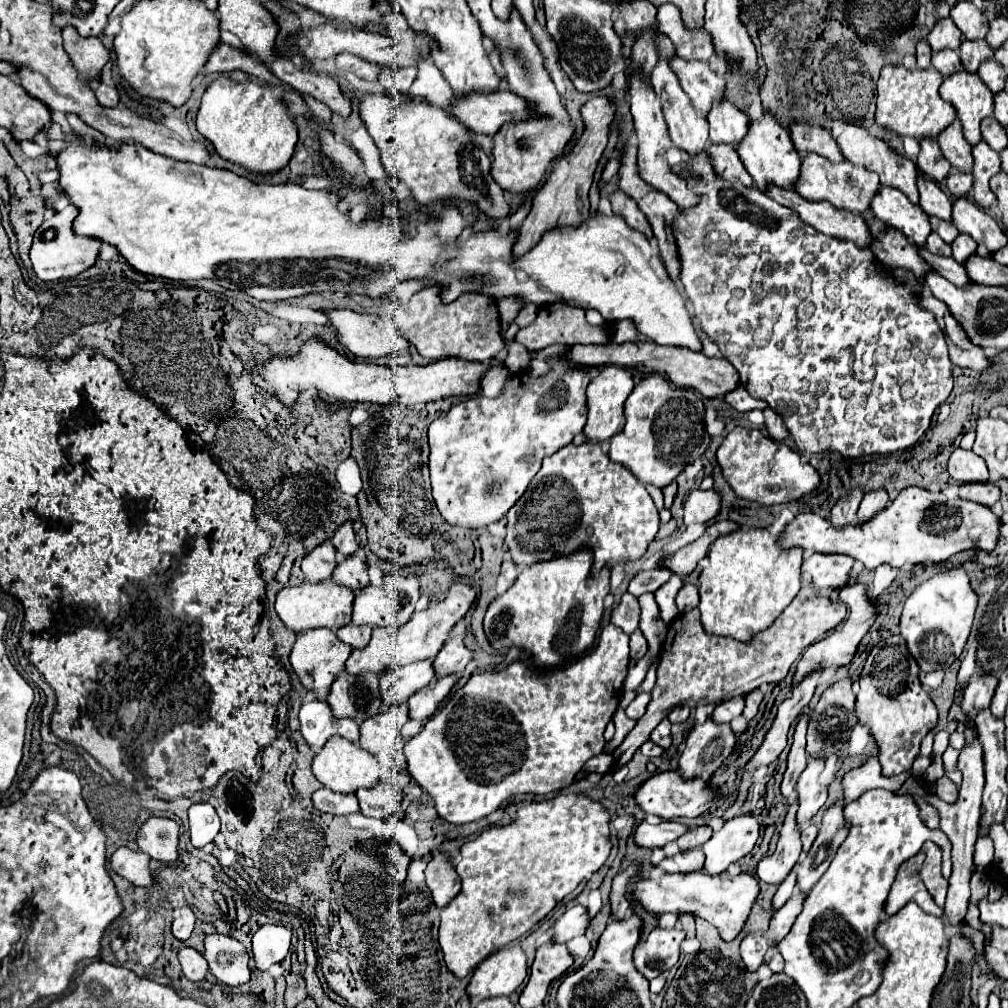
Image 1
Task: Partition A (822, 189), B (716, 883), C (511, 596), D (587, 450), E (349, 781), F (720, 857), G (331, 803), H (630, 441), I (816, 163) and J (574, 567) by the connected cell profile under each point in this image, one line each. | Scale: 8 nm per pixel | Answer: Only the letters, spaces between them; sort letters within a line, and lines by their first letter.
A I
B
C J
D
E
F
G
H

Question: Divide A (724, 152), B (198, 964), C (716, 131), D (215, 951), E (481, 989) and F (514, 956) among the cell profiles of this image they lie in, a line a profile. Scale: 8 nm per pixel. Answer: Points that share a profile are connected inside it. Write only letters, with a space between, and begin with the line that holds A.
A
B
C
D
E F

